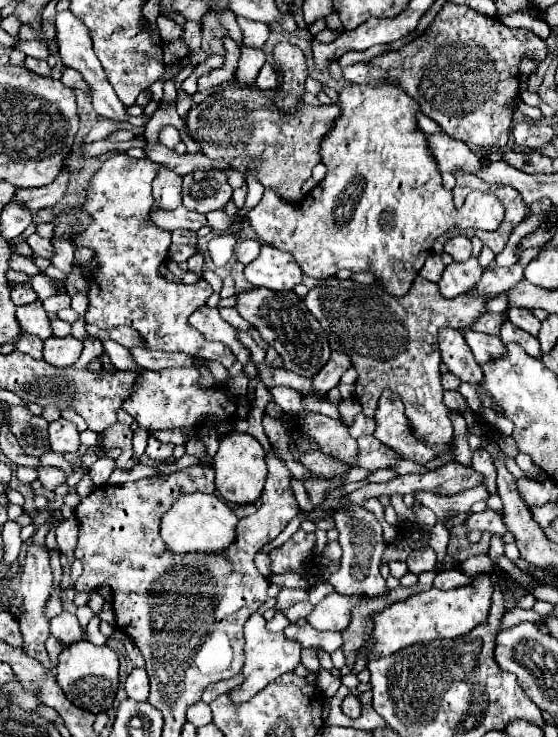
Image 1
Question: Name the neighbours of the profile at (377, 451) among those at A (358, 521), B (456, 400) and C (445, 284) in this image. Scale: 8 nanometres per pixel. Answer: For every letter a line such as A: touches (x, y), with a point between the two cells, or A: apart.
A: apart
B: apart
C: apart

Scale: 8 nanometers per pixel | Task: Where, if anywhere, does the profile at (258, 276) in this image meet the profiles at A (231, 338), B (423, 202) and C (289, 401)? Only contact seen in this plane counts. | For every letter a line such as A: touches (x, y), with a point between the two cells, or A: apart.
A: apart
B: touches (286, 252)
C: apart

